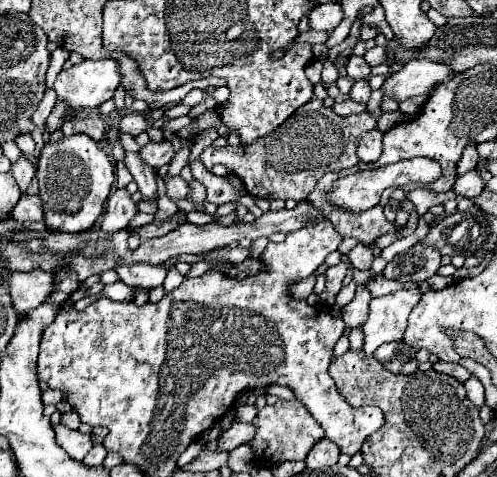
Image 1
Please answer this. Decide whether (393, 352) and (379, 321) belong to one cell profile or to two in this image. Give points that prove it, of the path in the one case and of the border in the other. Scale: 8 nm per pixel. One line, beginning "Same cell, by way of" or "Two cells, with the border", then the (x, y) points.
Two cells, with the border (373, 356), (373, 353), (381, 345), (384, 345), (385, 343), (399, 342), (403, 340)

